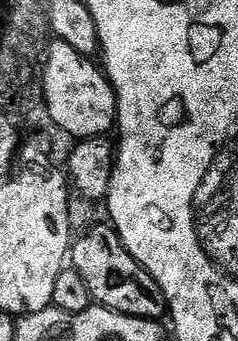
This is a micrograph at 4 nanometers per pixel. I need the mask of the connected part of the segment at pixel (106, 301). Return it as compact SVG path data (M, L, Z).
M95 223L79 236L82 237L73 241L68 260L84 280L95 305L141 320L161 321L167 315L168 305L160 286L152 274L148 274L148 270L144 270L144 266L140 266L132 254L128 254L124 242L109 223Z

